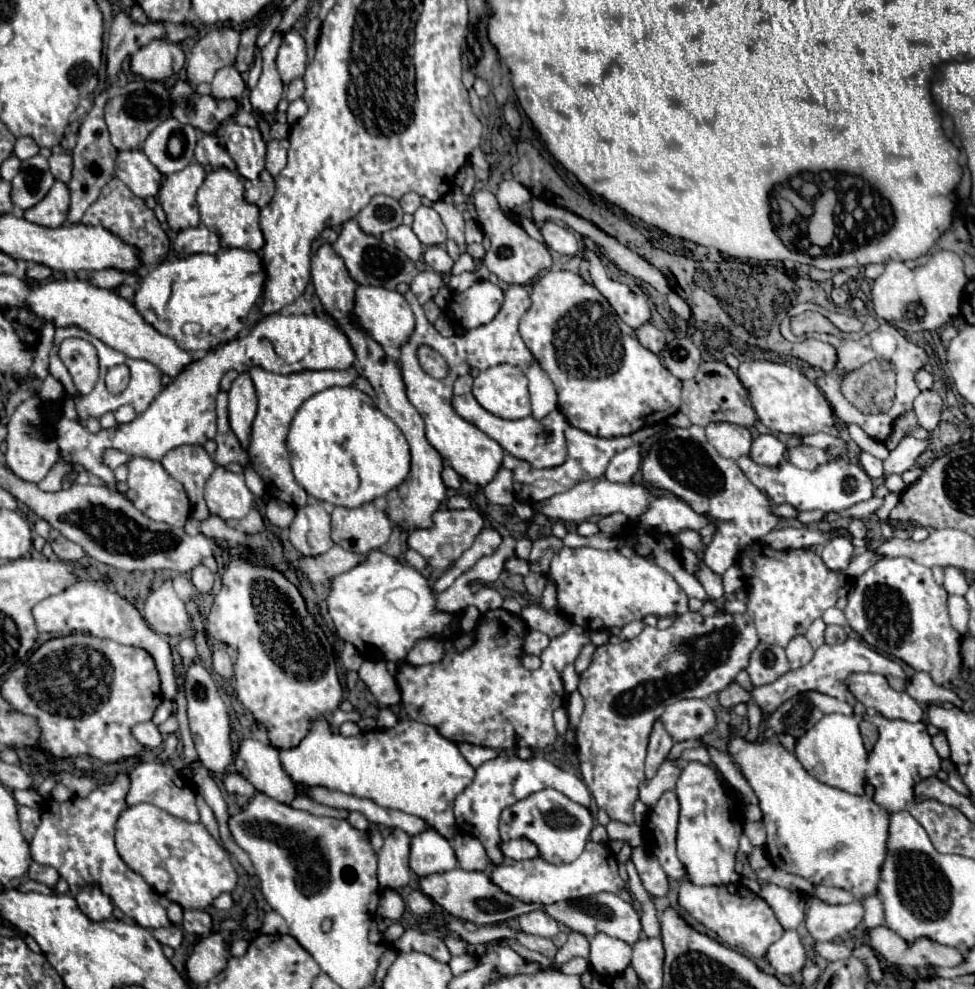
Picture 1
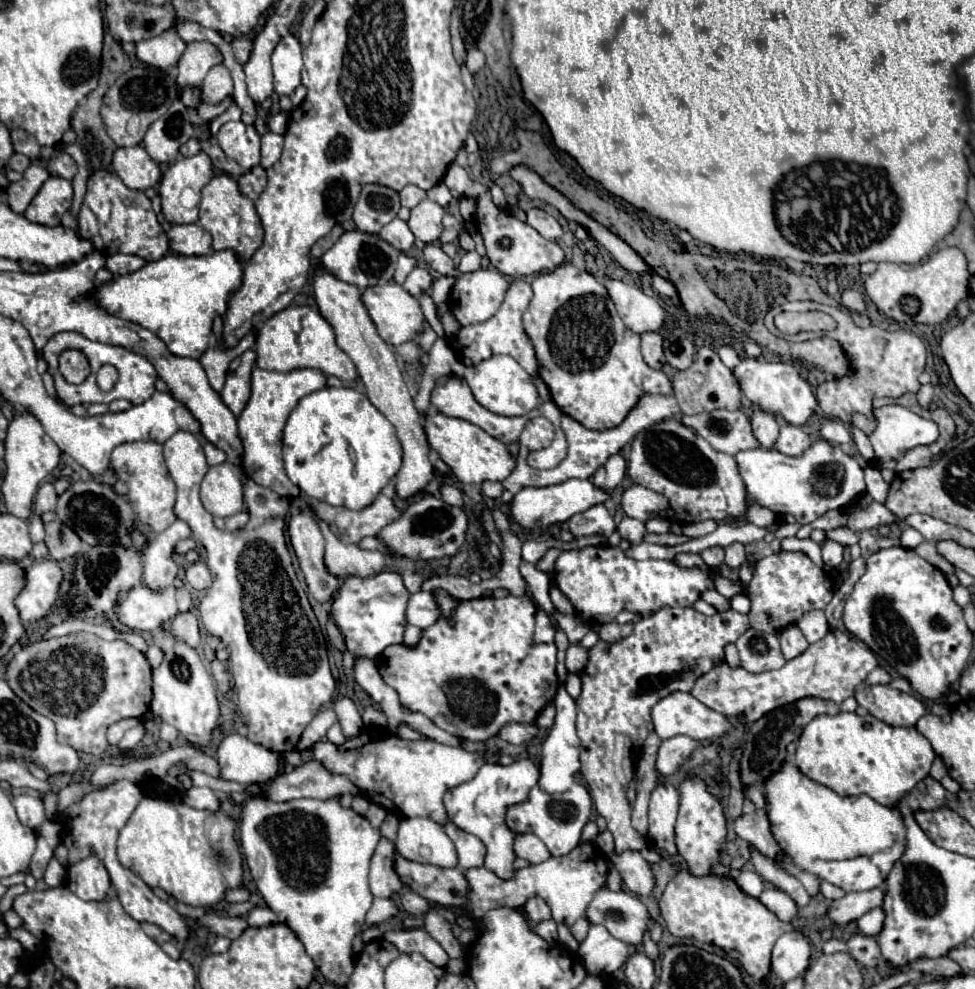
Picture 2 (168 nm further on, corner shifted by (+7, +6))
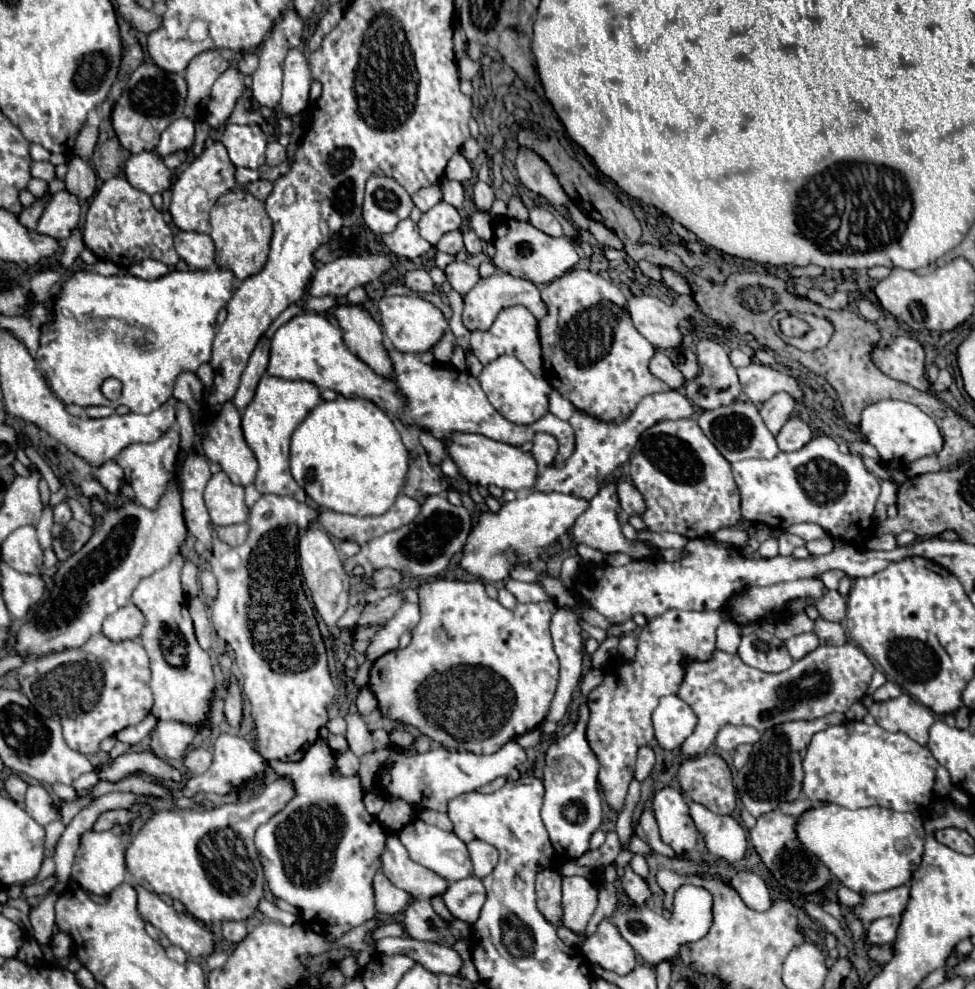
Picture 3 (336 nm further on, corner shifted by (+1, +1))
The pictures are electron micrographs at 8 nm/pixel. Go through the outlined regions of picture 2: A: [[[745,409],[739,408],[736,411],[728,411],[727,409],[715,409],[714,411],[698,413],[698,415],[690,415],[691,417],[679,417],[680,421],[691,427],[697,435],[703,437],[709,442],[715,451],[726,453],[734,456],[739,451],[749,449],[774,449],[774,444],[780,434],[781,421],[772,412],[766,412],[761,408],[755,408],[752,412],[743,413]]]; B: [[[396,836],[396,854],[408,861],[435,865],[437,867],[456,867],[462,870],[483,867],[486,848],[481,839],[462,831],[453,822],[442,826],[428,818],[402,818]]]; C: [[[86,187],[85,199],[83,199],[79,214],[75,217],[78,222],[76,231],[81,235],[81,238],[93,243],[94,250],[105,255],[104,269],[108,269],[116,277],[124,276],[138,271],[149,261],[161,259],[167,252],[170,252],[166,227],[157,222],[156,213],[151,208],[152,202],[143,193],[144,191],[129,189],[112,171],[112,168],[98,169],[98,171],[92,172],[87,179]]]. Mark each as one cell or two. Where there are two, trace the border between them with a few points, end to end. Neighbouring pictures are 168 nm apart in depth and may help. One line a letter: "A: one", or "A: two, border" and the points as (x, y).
A: two, border (749, 415), (752, 434), (760, 447)
B: two, border (444, 826), (444, 833), (453, 843), (456, 850), (458, 865)
C: two, border (106, 257), (116, 252), (123, 252), (126, 254), (136, 254), (147, 262)

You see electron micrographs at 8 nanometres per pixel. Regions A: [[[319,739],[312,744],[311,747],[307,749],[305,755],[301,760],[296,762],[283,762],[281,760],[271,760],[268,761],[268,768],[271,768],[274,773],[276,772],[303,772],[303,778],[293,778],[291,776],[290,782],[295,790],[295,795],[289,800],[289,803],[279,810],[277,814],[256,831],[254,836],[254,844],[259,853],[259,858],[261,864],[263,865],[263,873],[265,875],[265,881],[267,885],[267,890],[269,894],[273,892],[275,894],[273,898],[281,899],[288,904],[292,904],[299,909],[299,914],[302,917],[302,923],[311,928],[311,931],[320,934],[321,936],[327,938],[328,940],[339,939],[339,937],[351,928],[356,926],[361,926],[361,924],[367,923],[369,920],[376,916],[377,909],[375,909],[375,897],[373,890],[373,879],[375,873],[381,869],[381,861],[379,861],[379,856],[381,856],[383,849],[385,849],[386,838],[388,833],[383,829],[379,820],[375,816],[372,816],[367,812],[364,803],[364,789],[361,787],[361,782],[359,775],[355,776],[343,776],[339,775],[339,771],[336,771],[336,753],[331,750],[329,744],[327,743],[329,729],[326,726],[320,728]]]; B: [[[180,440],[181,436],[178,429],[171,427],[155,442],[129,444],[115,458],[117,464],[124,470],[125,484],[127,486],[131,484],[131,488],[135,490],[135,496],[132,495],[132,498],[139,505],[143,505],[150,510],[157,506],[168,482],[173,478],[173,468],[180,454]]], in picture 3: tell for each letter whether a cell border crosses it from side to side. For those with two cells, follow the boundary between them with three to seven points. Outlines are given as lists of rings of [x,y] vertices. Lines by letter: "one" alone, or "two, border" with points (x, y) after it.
A: one
B: one

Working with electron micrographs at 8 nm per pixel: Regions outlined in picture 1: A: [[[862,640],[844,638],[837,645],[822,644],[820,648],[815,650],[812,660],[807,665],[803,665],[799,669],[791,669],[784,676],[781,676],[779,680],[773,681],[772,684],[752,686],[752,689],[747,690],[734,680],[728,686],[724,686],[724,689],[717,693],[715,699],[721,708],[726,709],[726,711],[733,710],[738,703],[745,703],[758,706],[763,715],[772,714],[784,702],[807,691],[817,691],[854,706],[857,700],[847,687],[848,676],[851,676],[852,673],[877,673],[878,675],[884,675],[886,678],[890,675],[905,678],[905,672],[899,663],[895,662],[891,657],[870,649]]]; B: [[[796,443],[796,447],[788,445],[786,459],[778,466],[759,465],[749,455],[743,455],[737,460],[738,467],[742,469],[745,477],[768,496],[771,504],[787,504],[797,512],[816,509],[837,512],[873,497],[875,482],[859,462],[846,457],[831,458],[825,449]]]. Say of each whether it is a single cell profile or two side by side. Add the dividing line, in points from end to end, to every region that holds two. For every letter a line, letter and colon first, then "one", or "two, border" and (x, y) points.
A: one
B: two, border (830, 458), (813, 469), (801, 468), (786, 460)

